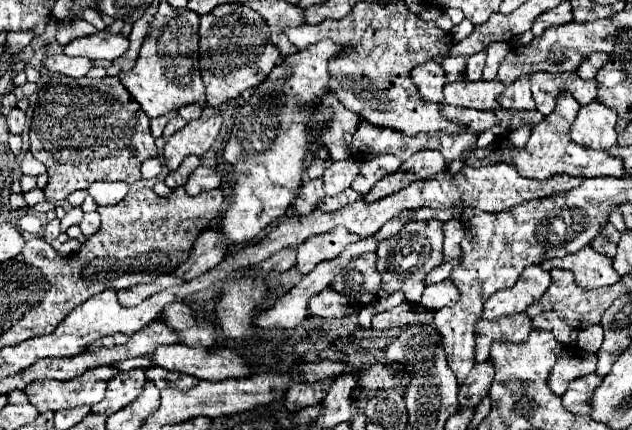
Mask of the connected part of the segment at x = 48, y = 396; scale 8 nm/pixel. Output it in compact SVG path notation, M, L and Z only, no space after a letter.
M146 356L146 358L130 358L126 362L120 362L120 364L114 364L114 366L100 366L98 370L86 370L86 374L70 380L70 382L60 382L60 380L50 380L50 382L34 382L26 388L26 396L30 400L30 404L36 406L36 410L42 414L42 412L58 412L58 410L64 410L64 408L74 408L74 406L82 406L82 404L98 404L102 398L104 398L104 392L106 392L106 384L118 376L120 372L128 372L128 370L134 370L134 368L150 368L152 366L152 360Z

